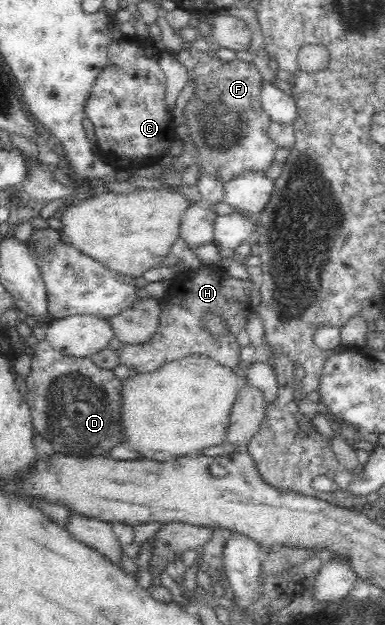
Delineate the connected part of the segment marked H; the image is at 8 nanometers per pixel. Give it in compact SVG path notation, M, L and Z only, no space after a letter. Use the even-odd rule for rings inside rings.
M202 266L189 272L183 272L180 277L175 277L172 287L165 293L161 302L163 308L159 318L159 326L156 334L151 336L151 340L145 344L123 344L116 350L119 362L129 366L137 373L153 372L166 362L177 360L189 356L190 354L200 354L216 360L223 366L243 366L240 358L241 347L237 342L237 335L241 330L246 329L249 323L249 318L252 316L254 310L250 305L250 293L258 284L256 279L253 280L239 280L239 278L232 278L220 266ZM205 314L218 314L222 316L222 320L228 326L228 332L225 335L215 337L213 333L209 333L207 329L203 329L203 322L205 322Z

